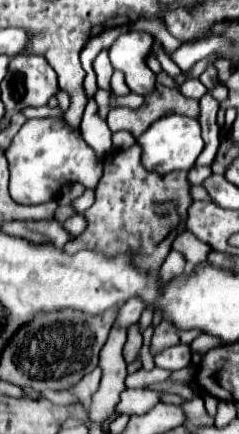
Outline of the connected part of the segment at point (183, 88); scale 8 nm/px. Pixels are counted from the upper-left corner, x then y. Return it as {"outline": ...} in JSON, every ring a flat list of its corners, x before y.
{"outline":[[186,79,180,85,180,93,188,99,200,99,204,95,204,85,198,79]]}

